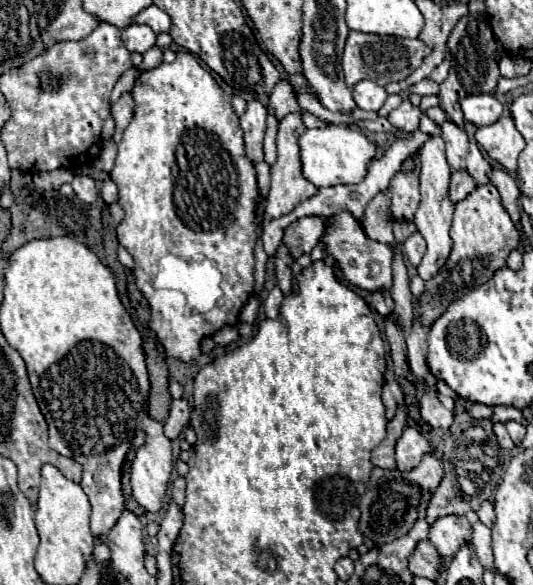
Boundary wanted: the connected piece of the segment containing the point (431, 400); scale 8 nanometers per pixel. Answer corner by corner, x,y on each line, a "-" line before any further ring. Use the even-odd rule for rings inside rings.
426,378
426,390
422,390
420,396
420,414
424,422
428,422
434,428
450,428
454,422
454,414
444,408
444,404
438,400
438,388
436,378

